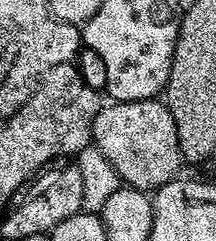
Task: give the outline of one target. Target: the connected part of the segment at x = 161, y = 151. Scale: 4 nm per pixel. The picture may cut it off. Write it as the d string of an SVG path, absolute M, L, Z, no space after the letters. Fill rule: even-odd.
M157 98L141 99L131 103L107 102L96 113L90 130L93 146L104 153L108 165L116 169L119 180L137 191L153 193L179 174L184 167L180 145L176 137L176 125L165 102Z

